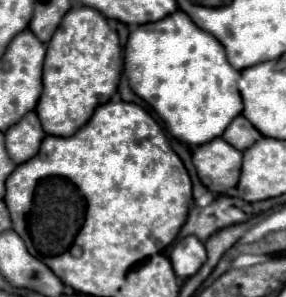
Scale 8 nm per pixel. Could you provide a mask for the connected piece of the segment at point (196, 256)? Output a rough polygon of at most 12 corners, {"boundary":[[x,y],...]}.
{"boundary":[[197,236],[179,240],[171,254],[179,278],[193,276],[207,260]]}

